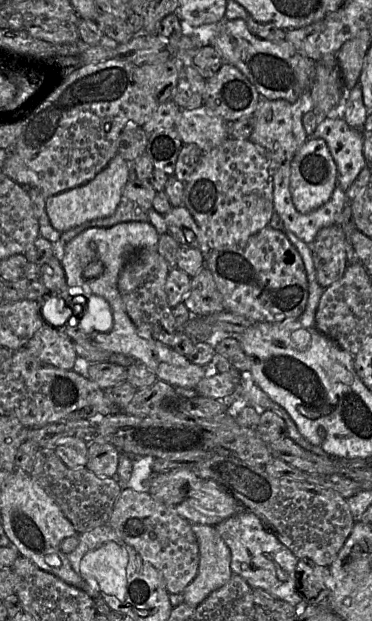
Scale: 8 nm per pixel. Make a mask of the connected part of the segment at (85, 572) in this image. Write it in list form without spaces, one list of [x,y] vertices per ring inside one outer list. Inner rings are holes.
[[[107,542],[85,553],[80,561],[80,576],[94,578],[102,591],[110,595],[111,588],[126,584],[127,553],[114,542]]]

